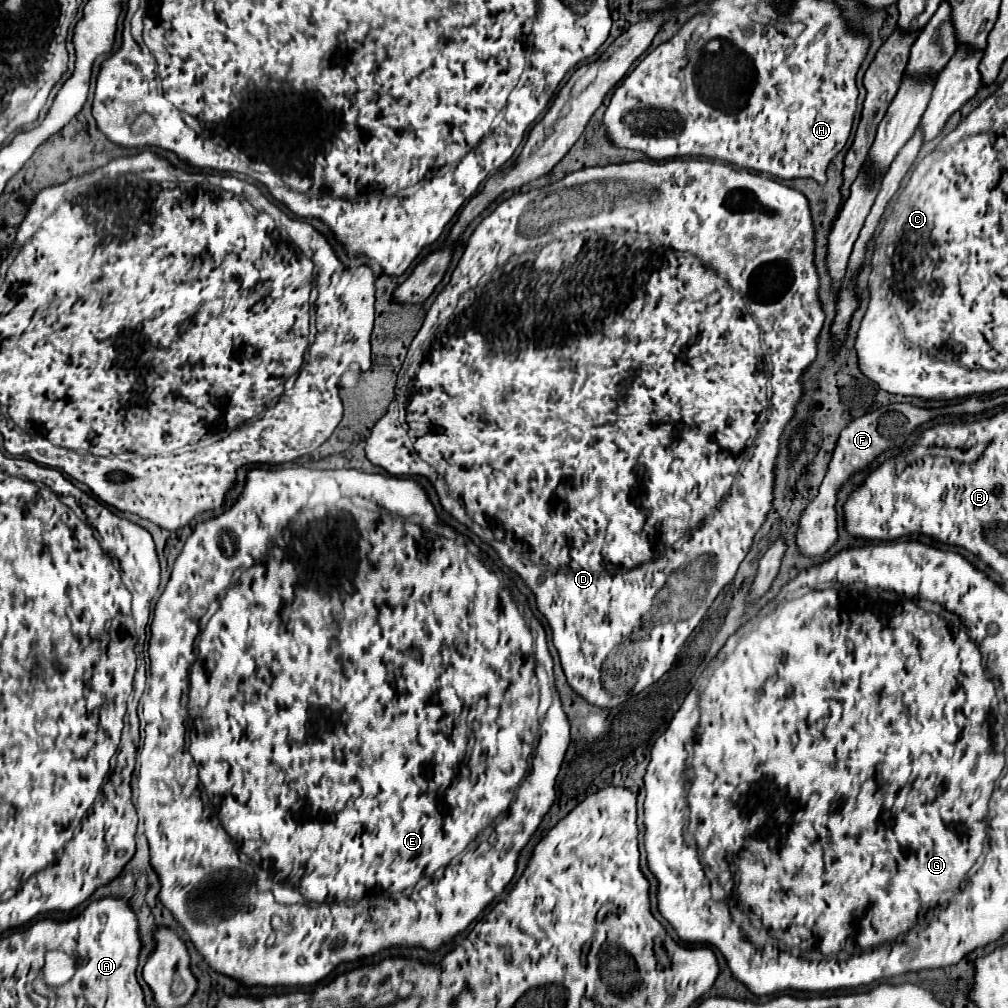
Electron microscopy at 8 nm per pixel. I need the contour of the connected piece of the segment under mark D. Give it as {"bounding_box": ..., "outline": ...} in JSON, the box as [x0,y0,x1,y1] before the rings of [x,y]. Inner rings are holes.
{"bounding_box":[365,158,823,708],"outline":[[[674,158],[659,160],[658,162],[654,160],[635,160],[635,162],[625,162],[625,164],[592,166],[569,174],[567,180],[569,180],[569,184],[565,186],[565,190],[563,190],[563,184],[561,184],[561,180],[559,180],[559,182],[557,182],[559,188],[553,188],[553,192],[549,192],[549,188],[547,188],[547,192],[545,192],[545,188],[539,188],[539,190],[529,190],[529,192],[525,192],[525,194],[515,194],[515,196],[511,196],[509,200],[501,202],[501,204],[495,208],[495,212],[493,212],[491,216],[487,216],[487,218],[477,226],[477,230],[473,232],[473,236],[471,236],[469,242],[467,242],[467,248],[465,248],[465,252],[463,252],[463,256],[461,256],[457,268],[455,268],[453,274],[451,274],[449,284],[437,294],[437,298],[435,298],[433,305],[426,314],[422,327],[409,347],[411,349],[408,350],[404,366],[411,365],[411,368],[405,372],[405,378],[403,378],[403,380],[397,384],[397,388],[395,388],[395,402],[397,402],[397,406],[399,406],[399,422],[401,422],[401,424],[397,424],[397,406],[393,404],[393,406],[389,408],[389,412],[373,426],[371,436],[369,436],[369,440],[367,440],[365,452],[367,452],[367,458],[369,458],[375,466],[385,468],[389,474],[395,474],[395,476],[411,476],[411,474],[413,474],[413,476],[425,476],[425,478],[429,478],[429,474],[435,476],[435,478],[429,478],[429,480],[431,480],[433,484],[435,484],[435,480],[437,480],[439,486],[435,486],[435,488],[437,488],[437,492],[439,492],[439,498],[441,498],[443,508],[445,508],[447,512],[451,512],[451,516],[455,516],[455,518],[457,518],[459,522],[463,522],[463,524],[469,524],[469,520],[471,520],[471,522],[475,522],[477,526],[481,526],[481,528],[483,528],[483,534],[485,534],[483,540],[485,540],[487,544],[491,544],[491,546],[497,550],[497,554],[499,554],[499,558],[503,560],[503,564],[505,564],[507,568],[515,570],[515,572],[525,580],[525,584],[529,586],[529,590],[537,596],[537,608],[539,608],[539,612],[547,618],[547,622],[549,622],[549,626],[551,626],[553,644],[555,644],[555,648],[557,648],[557,652],[559,652],[561,666],[563,666],[563,672],[565,672],[565,676],[567,676],[569,686],[571,686],[579,696],[583,696],[589,704],[593,704],[593,706],[599,706],[599,708],[615,708],[615,706],[619,704],[619,701],[625,700],[625,698],[629,696],[639,694],[641,690],[645,690],[647,686],[651,686],[653,682],[657,682],[657,680],[671,668],[671,664],[675,662],[677,652],[679,652],[679,648],[683,646],[683,642],[689,638],[689,634],[691,634],[691,632],[695,630],[695,626],[701,622],[701,618],[705,616],[705,612],[709,610],[709,606],[713,604],[713,600],[717,598],[717,594],[723,590],[723,586],[729,584],[729,582],[733,580],[733,576],[735,576],[739,564],[743,562],[745,554],[749,552],[749,546],[751,546],[751,542],[753,542],[755,532],[757,532],[757,530],[761,528],[761,524],[765,522],[765,516],[767,516],[767,512],[771,510],[771,500],[773,500],[773,466],[775,466],[775,458],[777,458],[777,452],[779,452],[779,436],[781,436],[785,424],[793,418],[793,412],[795,412],[793,408],[795,408],[795,404],[801,400],[803,388],[801,388],[801,384],[799,384],[799,376],[801,376],[801,372],[803,372],[803,370],[815,360],[815,356],[817,356],[817,336],[819,336],[821,326],[823,326],[823,310],[821,310],[821,304],[819,304],[819,300],[817,300],[819,278],[817,278],[817,272],[815,272],[815,266],[813,266],[813,248],[815,248],[815,242],[813,242],[813,222],[811,222],[807,198],[805,198],[801,192],[797,192],[797,190],[793,190],[793,188],[787,188],[787,186],[783,186],[783,184],[771,180],[771,178],[765,176],[765,174],[755,174],[755,172],[750,172],[746,169],[737,170],[737,168],[725,162],[715,160],[711,162],[710,160],[703,160],[701,158],[690,158],[688,160]],[[633,186],[635,186],[635,190],[625,198],[625,204],[623,204],[623,198],[617,196],[615,192],[625,192],[625,188],[633,188]],[[647,188],[653,188],[655,192],[649,194]],[[655,240],[661,242],[663,246],[673,248],[673,250],[691,252],[693,256],[673,256],[673,252],[669,252],[669,248],[665,248],[665,256],[663,256],[663,248],[661,248]],[[703,556],[707,556],[707,558],[711,560],[711,566],[715,568],[715,570],[711,570],[711,572],[715,572],[715,574],[711,574],[711,584],[705,580],[705,574],[707,574],[705,570],[681,568],[681,566],[689,566],[691,562],[695,562],[695,560],[699,560],[699,558],[703,558]],[[651,608],[653,608],[653,624],[655,624],[657,620],[661,620],[661,622],[655,624],[655,628],[651,628],[651,632],[645,632],[643,616],[645,616]],[[637,658],[639,658],[639,664],[641,664],[641,672],[639,672]]]}

